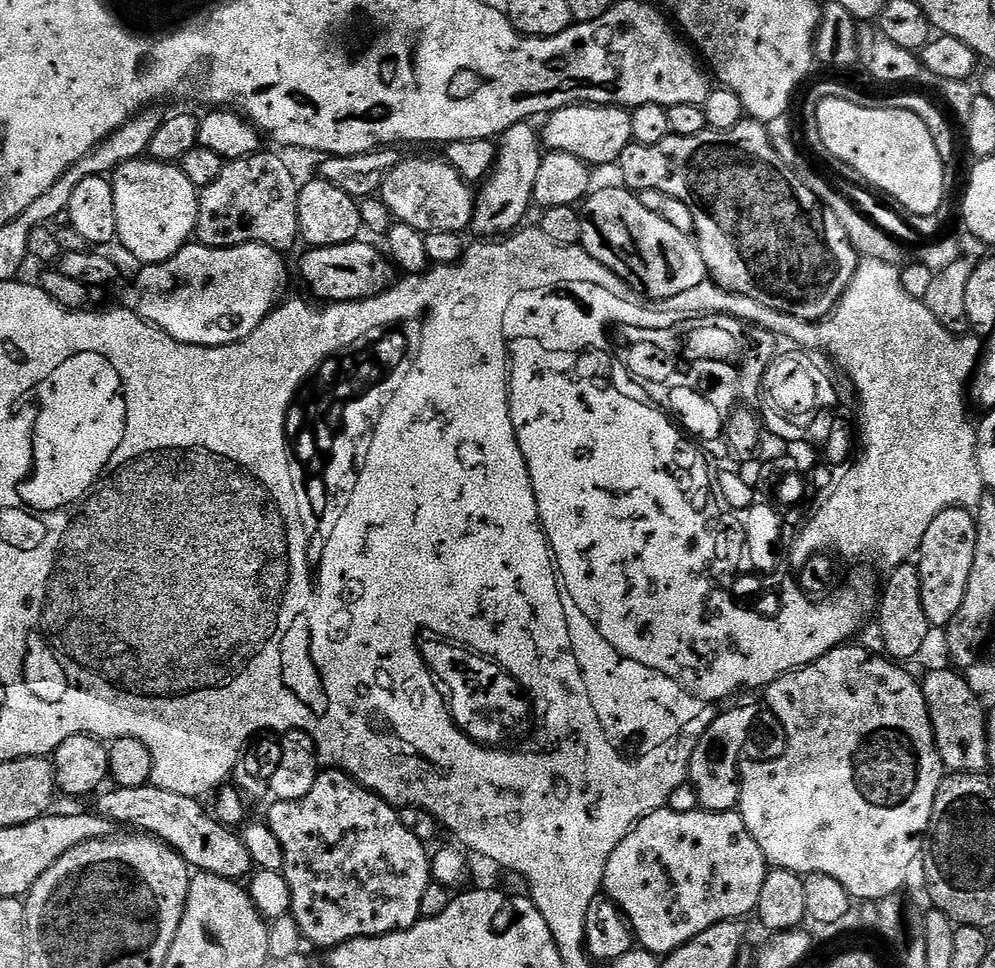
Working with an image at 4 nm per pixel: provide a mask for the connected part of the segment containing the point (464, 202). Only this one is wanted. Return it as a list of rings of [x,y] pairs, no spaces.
[[[401,159],[388,173],[382,185],[382,199],[397,221],[416,228],[423,234],[429,232],[463,233],[472,223],[474,192],[469,181],[464,180],[443,159]]]

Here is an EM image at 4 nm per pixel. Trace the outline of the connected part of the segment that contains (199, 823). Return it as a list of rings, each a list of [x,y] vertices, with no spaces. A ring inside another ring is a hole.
[[[149,782],[130,789],[112,786],[101,791],[95,800],[94,811],[97,816],[105,816],[113,825],[129,824],[132,827],[129,829],[155,836],[163,844],[172,847],[186,861],[189,869],[218,874],[237,882],[243,881],[243,876],[248,878],[253,875],[254,863],[241,833],[220,823],[209,809],[208,813],[200,805],[203,803],[197,797],[174,794],[170,790],[156,788]]]

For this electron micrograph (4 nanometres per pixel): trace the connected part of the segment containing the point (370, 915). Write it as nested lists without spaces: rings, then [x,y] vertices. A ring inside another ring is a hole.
[[[339,770],[321,771],[310,792],[297,801],[276,800],[273,805],[266,823],[281,843],[283,873],[290,886],[290,915],[307,943],[309,940],[323,950],[331,950],[354,938],[404,932],[421,919],[422,894],[434,880],[430,852],[402,826],[393,805]],[[312,908],[320,920],[312,920]]]

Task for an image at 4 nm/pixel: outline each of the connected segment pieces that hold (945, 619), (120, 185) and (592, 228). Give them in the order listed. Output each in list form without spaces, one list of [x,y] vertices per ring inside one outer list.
[[[947,508],[930,522],[930,530],[922,538],[918,551],[922,606],[933,629],[948,625],[950,618],[962,606],[962,594],[966,594],[966,578],[970,578],[970,566],[974,566],[974,542],[976,518],[967,508]]]
[[[137,158],[126,162],[122,167],[111,173],[112,189],[114,190],[114,211],[118,214],[118,230],[116,235],[119,243],[124,243],[124,248],[133,256],[134,259],[140,260],[141,265],[158,264],[166,262],[172,255],[178,254],[180,250],[193,239],[196,230],[196,219],[198,218],[198,210],[200,209],[200,197],[198,189],[192,185],[190,178],[186,178],[186,174],[175,163],[164,163],[162,161],[153,160],[151,158]]]
[[[597,187],[582,204],[582,238],[580,244],[594,258],[602,262],[613,277],[625,280],[632,288],[641,288],[649,301],[674,298],[676,294],[686,290],[699,288],[709,279],[710,273],[706,262],[702,262],[700,244],[691,240],[676,224],[671,224],[664,216],[659,216],[652,208],[647,208],[639,200],[635,191],[627,187],[600,188]]]

